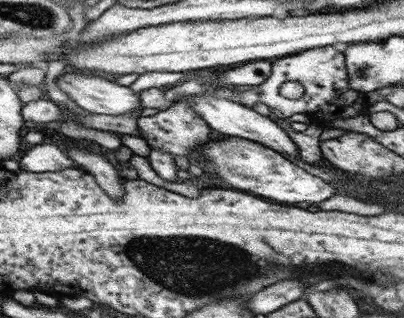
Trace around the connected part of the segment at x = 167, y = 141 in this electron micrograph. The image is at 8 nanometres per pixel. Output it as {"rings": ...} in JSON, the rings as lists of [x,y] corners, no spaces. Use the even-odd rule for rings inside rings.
{"rings":[[[183,100],[172,102],[165,111],[157,111],[152,117],[141,117],[137,119],[138,137],[142,137],[149,148],[157,148],[158,150],[169,152],[170,154],[183,155],[193,158],[196,163],[202,162],[200,159],[200,151],[196,151],[199,144],[206,142],[207,134],[210,128],[205,124],[205,121],[193,113],[190,105]]]}

